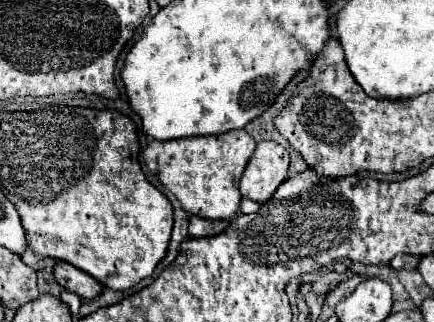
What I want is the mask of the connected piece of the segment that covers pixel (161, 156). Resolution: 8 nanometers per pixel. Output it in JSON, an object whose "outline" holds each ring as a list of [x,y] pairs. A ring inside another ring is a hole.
{"outline":[[[230,131],[208,137],[182,137],[170,141],[152,141],[144,151],[144,161],[158,167],[158,179],[182,203],[184,211],[204,219],[232,219],[240,211],[238,181],[254,153],[254,139],[244,131]]]}

